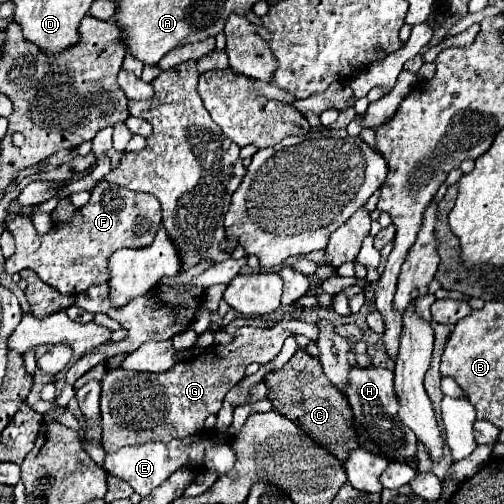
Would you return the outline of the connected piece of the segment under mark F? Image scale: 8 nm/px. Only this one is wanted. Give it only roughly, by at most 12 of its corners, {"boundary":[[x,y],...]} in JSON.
{"boundary":[[109,181],[39,235],[9,215],[9,275],[63,295],[109,279],[109,255],[147,247],[159,201]]}

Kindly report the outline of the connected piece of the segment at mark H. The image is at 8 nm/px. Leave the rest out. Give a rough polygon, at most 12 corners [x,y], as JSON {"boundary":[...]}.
{"boundary":[[353,367],[347,399],[389,459],[415,459],[393,371]]}

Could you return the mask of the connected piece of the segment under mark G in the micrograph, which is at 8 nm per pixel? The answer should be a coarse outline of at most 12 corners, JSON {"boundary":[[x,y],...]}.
{"boundary":[[241,327],[165,373],[107,371],[103,449],[203,431],[251,363],[317,327]]}

